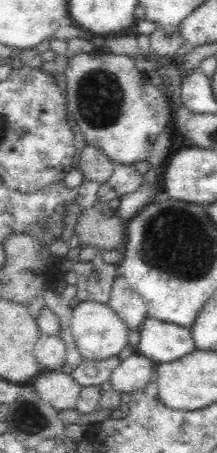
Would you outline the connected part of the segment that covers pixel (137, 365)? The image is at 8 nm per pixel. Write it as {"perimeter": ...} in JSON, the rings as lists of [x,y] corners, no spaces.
{"perimeter":[[[144,355],[128,356],[112,370],[108,378],[110,390],[129,395],[141,391],[150,382],[150,376],[154,374],[155,368],[156,362]]]}

